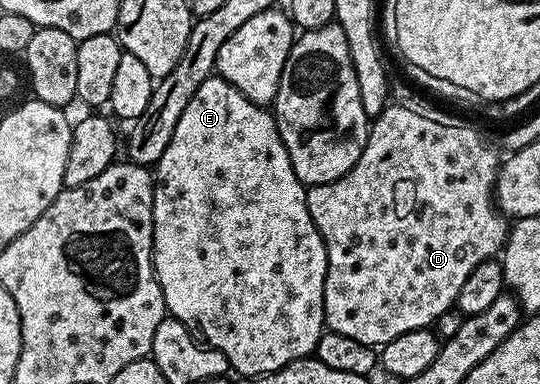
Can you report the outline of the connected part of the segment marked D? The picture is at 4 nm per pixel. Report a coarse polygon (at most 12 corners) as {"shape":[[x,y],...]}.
{"shape":[[389,102],[306,187],[328,331],[436,325],[504,249],[498,149]]}

